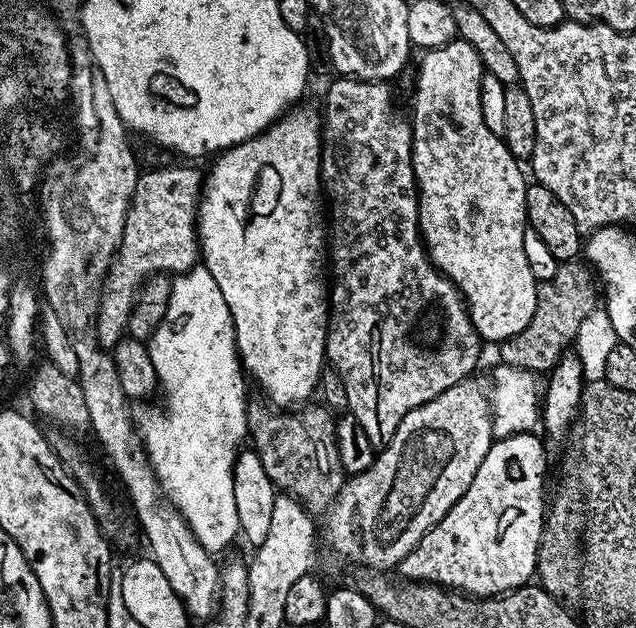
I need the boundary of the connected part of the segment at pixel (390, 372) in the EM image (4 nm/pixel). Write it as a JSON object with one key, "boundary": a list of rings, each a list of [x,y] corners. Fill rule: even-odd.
{"boundary":[[[337,78],[332,81],[333,85],[325,92],[325,112],[323,108],[323,123],[321,125],[321,186],[323,196],[326,201],[333,203],[333,212],[331,208],[331,231],[327,236],[327,256],[331,261],[331,287],[329,290],[329,326],[325,334],[325,355],[331,367],[337,371],[339,378],[343,382],[343,386],[347,390],[347,402],[349,403],[348,411],[357,419],[359,426],[363,430],[363,434],[367,434],[367,438],[371,442],[374,450],[386,448],[391,442],[391,438],[395,438],[395,430],[399,430],[399,422],[403,422],[403,418],[411,410],[415,410],[419,406],[423,406],[427,402],[431,402],[431,398],[439,398],[439,394],[443,394],[443,390],[451,390],[451,386],[455,386],[459,382],[470,379],[474,375],[473,372],[477,368],[477,359],[481,356],[481,347],[483,341],[479,333],[475,330],[475,326],[469,317],[469,310],[465,306],[465,301],[461,299],[461,291],[449,281],[441,271],[433,265],[429,259],[429,254],[425,250],[425,241],[421,239],[421,227],[419,226],[419,202],[417,201],[417,179],[415,178],[415,170],[413,169],[413,126],[412,123],[393,105],[393,92],[389,89],[388,83],[380,80],[359,80],[356,78]]]}

